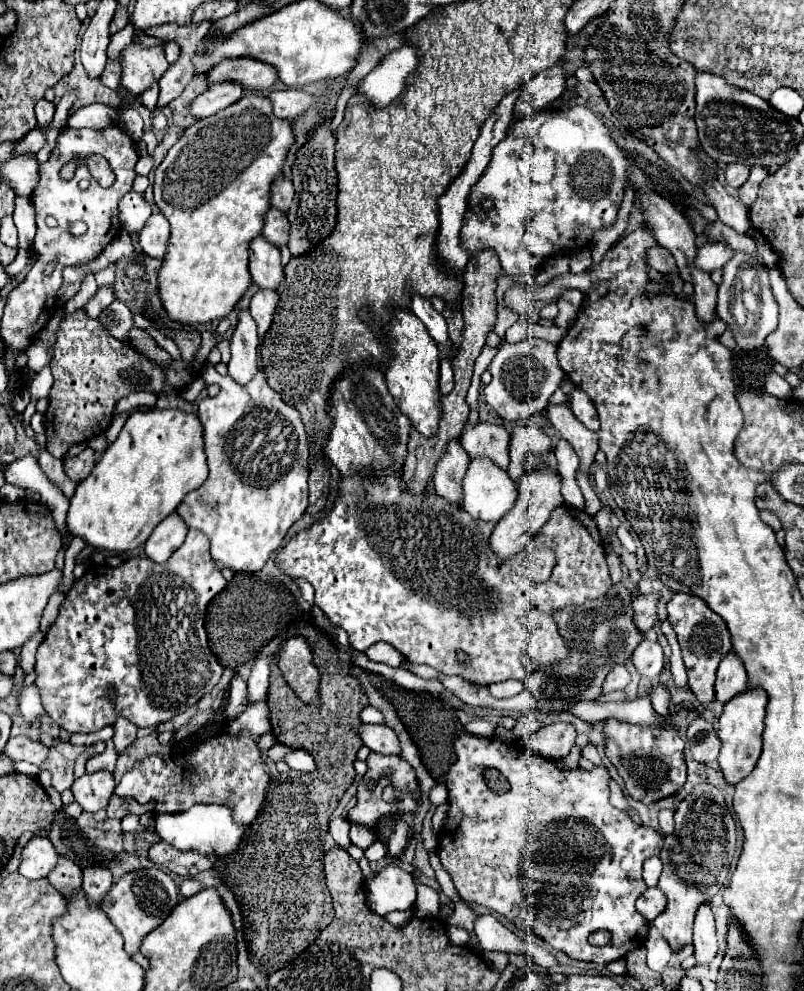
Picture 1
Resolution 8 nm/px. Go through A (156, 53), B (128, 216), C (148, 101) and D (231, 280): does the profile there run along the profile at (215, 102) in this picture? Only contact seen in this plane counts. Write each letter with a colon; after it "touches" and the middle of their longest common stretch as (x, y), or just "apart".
A: apart
B: apart
C: apart
D: touches (221, 110)

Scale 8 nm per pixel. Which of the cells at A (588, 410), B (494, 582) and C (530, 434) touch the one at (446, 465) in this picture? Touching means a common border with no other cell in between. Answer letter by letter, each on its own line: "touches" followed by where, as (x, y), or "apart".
A: apart
B: touches (445, 498)
C: apart

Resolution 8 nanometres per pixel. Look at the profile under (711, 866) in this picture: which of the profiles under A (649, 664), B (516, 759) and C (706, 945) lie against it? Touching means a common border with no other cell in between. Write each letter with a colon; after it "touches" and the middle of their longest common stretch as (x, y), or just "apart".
A: apart
B: touches (662, 845)
C: touches (694, 919)

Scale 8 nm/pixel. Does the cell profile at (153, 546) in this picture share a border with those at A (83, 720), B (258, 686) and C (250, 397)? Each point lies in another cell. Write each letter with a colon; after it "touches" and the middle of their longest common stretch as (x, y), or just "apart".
A: touches (171, 553)
B: apart
C: touches (183, 519)

